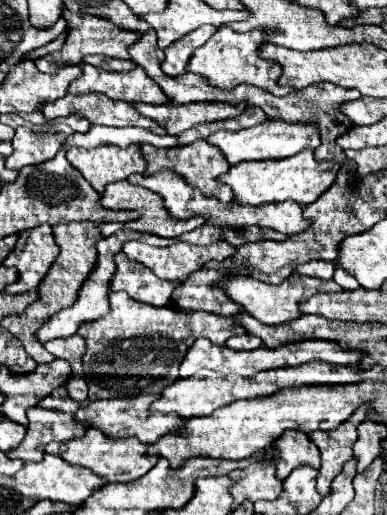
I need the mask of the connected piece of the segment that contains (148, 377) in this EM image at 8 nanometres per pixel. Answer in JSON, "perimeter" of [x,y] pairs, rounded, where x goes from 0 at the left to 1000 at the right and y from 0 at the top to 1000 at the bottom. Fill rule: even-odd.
{"perimeter":[[[282,569],[282,612],[276,612],[276,616],[261,616],[261,619],[251,619],[251,623],[240,623],[240,627],[214,627],[199,647],[204,647],[204,650],[220,658],[220,666],[225,666],[220,685],[214,685],[214,717],[220,717],[220,740],[225,740],[225,748],[230,748],[230,775],[225,775],[220,783],[230,783],[230,779],[240,779],[240,775],[344,771],[344,767],[364,767],[364,763],[375,763],[375,767],[406,767],[406,763],[421,759],[421,751],[432,751],[432,748],[442,748],[447,740],[463,736],[463,705],[468,705],[468,697],[478,693],[483,674],[488,674],[509,654],[530,654],[530,658],[540,658],[540,662],[556,662],[561,670],[581,670],[581,662],[587,662],[592,654],[602,654],[602,650],[633,650],[628,635],[607,631],[602,619],[576,619],[576,616],[540,612],[540,608],[525,608],[525,604],[509,604],[509,608],[468,608],[468,604],[457,604],[457,600],[447,600],[447,596],[395,596],[395,592],[380,592],[380,588],[354,588],[349,581],[339,581],[339,577],[323,573],[323,569]]]}

